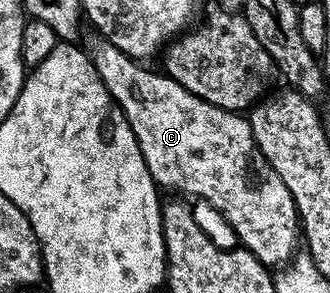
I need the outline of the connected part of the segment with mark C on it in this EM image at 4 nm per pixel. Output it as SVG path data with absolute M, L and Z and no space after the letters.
M92 35L88 44L86 43L88 57L94 62L106 90L122 110L126 122L130 122L134 138L154 183L161 189L169 188L172 194L185 192L180 194L205 200L214 211L224 215L225 222L240 239L237 241L249 252L254 253L264 265L287 264L298 248L296 203L290 190L286 190L286 182L278 178L278 170L274 170L274 166L266 162L262 150L256 145L252 127L248 125L247 119L239 112L227 112L218 106L207 104L202 98L190 94L190 90L174 82L174 78L170 78L163 71L151 72L150 69L144 68L148 66L139 60L133 60L103 36Z

